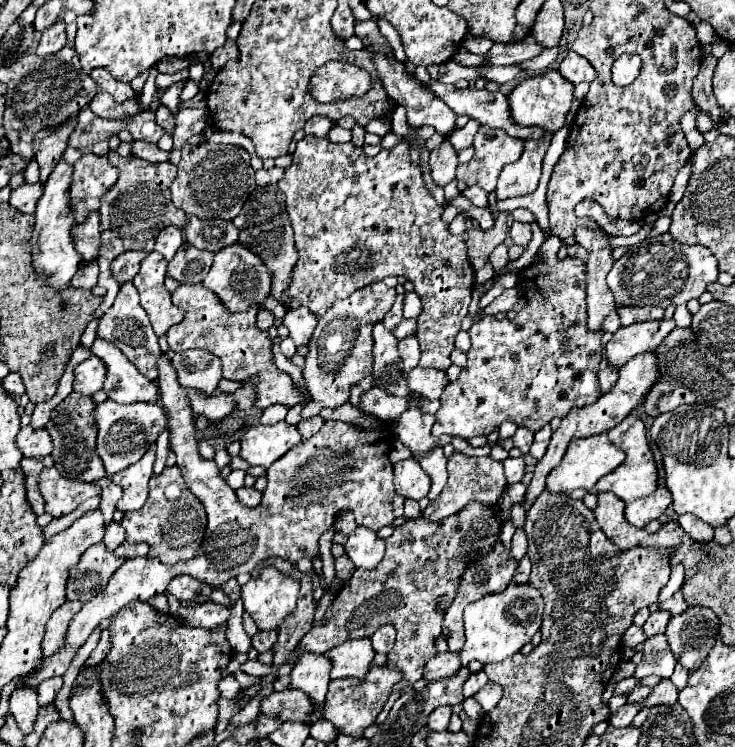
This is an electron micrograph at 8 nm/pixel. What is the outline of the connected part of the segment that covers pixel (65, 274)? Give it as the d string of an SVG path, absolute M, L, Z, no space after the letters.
M60 161L50 173L44 185L44 195L40 197L36 207L36 227L30 241L34 253L34 267L38 273L44 273L48 277L52 289L62 289L64 285L68 285L70 279L76 275L78 265L82 263L82 257L76 251L72 237L72 229L76 227L76 219L72 217L72 207L70 207L70 193L68 193L72 187L72 173L74 173L74 165L66 161Z

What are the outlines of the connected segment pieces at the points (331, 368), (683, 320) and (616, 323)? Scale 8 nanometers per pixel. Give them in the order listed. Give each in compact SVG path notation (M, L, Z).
M378 281L376 285L368 285L364 289L358 289L350 297L336 301L322 317L318 317L316 331L308 343L310 351L306 355L306 365L302 369L302 377L304 377L306 387L314 401L320 401L324 407L340 407L342 403L346 403L350 399L352 385L356 385L358 381L362 381L364 377L368 377L372 373L372 347L374 347L372 327L384 319L386 311L392 307L396 295L398 295L396 289L388 289L382 281Z
M680 305L680 307L676 307L674 319L676 319L678 327L688 327L690 321L692 321L692 313L686 309L686 305Z
M616 311L608 313L608 317L606 317L606 319L604 319L604 323L602 323L602 329L604 329L604 331L608 331L608 333L616 333L620 327L622 327L622 323L620 323L618 313L616 313Z

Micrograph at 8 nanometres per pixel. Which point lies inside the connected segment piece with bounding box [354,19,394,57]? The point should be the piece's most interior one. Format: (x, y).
(368, 31)

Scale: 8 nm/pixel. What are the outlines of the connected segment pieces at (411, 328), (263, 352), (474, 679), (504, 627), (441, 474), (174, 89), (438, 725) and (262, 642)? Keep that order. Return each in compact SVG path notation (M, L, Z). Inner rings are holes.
M404 319L396 329L394 329L394 335L398 339L406 339L410 335L416 333L416 319Z
M182 283L176 287L172 293L174 305L182 307L186 311L186 317L182 323L172 325L168 331L168 345L172 351L184 351L184 349L204 349L220 357L224 365L224 379L232 381L242 381L246 385L256 387L258 391L258 401L256 407L266 409L270 405L306 405L310 397L294 389L292 377L282 373L274 361L272 361L272 351L270 351L270 337L268 331L260 331L256 327L256 315L260 311L260 305L252 305L246 311L232 313L222 305L222 301L206 289L202 283ZM258 375L258 381L252 381L250 377Z
M478 671L478 673L470 675L468 681L464 683L464 697L472 697L484 683L488 683L488 675L484 671Z
M514 583L502 591L482 597L480 601L464 609L464 627L466 627L466 645L460 651L462 665L468 665L472 659L480 663L500 663L506 657L518 653L526 643L532 641L536 631L542 625L544 601L536 587L530 583Z
M434 447L428 455L424 455L420 459L422 469L432 477L432 487L430 487L430 493L428 493L430 501L434 501L440 495L440 491L444 489L444 485L446 485L446 479L448 479L446 463L448 463L448 459L444 457L442 447Z
M178 81L174 85L170 85L166 91L160 93L162 97L162 103L168 107L168 109L174 109L178 103L180 103L180 93L184 89L184 81Z
M442 705L438 709L434 709L428 717L428 727L432 731L446 731L448 729L448 723L450 723L450 717L452 717L452 707L450 705Z
M258 631L254 637L252 637L252 647L258 651L258 653L264 653L264 651L270 651L272 645L276 643L276 631Z

